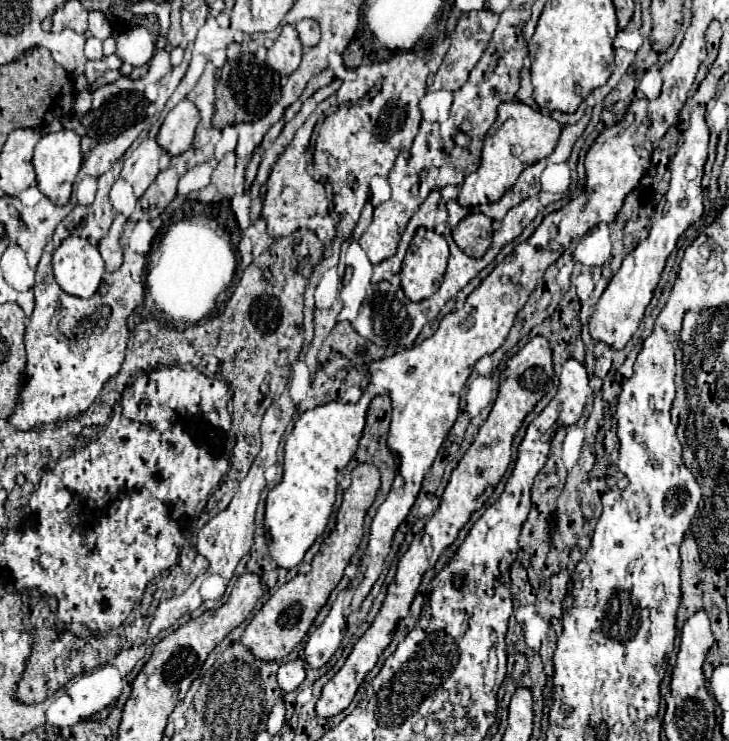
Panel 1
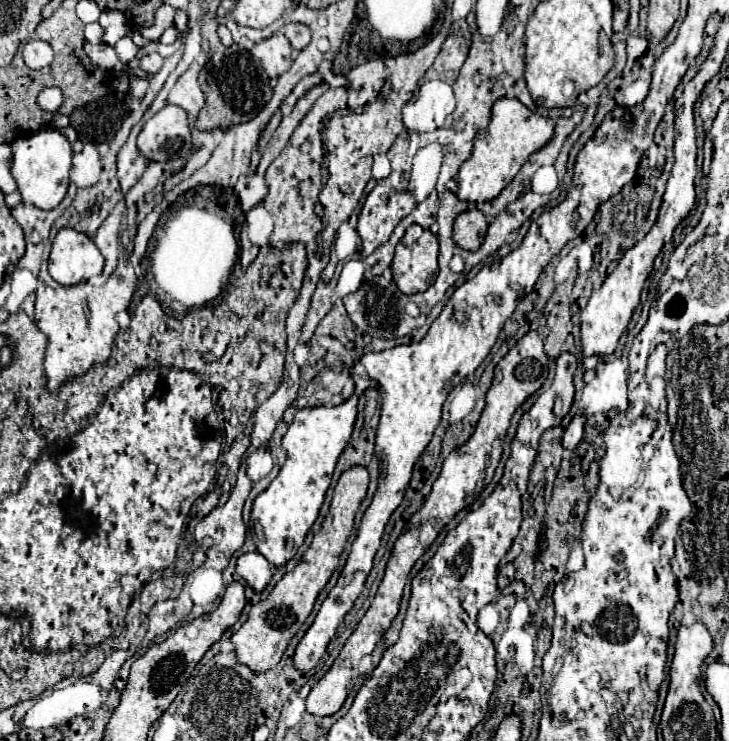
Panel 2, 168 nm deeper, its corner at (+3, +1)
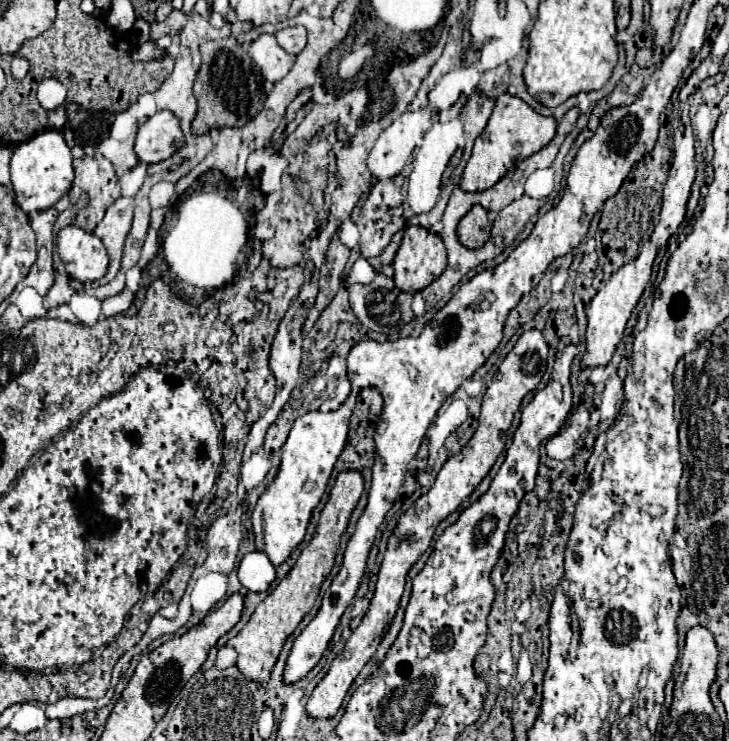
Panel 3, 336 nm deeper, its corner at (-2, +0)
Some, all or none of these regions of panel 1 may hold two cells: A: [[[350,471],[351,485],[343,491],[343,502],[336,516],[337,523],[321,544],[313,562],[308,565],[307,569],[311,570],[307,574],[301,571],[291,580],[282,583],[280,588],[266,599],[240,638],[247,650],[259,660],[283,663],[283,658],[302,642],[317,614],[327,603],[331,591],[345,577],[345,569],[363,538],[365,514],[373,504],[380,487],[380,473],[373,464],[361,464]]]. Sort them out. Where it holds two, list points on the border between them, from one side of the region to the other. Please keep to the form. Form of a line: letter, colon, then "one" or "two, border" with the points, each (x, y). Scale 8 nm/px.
A: one

